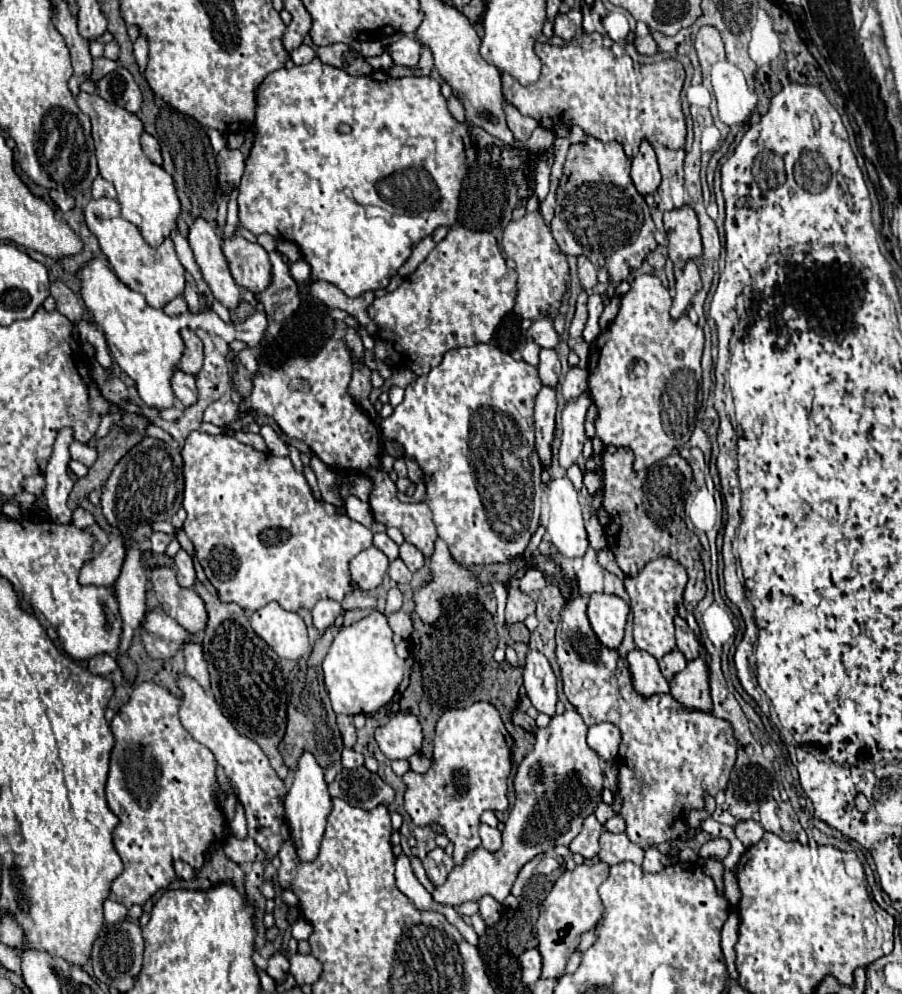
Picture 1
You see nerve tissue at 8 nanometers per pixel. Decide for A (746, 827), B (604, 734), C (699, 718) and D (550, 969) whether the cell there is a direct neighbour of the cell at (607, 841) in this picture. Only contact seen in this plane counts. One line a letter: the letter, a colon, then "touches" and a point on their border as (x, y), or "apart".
A: apart
B: apart
C: touches (634, 841)
D: touches (606, 863)

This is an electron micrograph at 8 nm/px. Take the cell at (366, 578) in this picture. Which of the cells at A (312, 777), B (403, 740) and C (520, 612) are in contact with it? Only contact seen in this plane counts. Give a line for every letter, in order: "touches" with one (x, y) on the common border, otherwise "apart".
A: apart
B: apart
C: apart

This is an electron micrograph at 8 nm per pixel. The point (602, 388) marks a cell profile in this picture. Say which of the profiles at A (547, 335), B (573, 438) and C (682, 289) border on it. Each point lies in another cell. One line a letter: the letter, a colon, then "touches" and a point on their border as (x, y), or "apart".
A: apart
B: touches (590, 396)
C: touches (671, 314)

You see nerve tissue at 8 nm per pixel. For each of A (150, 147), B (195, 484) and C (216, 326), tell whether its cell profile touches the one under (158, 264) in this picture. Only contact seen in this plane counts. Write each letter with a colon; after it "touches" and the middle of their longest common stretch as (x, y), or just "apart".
A: apart
B: apart
C: touches (129, 287)

